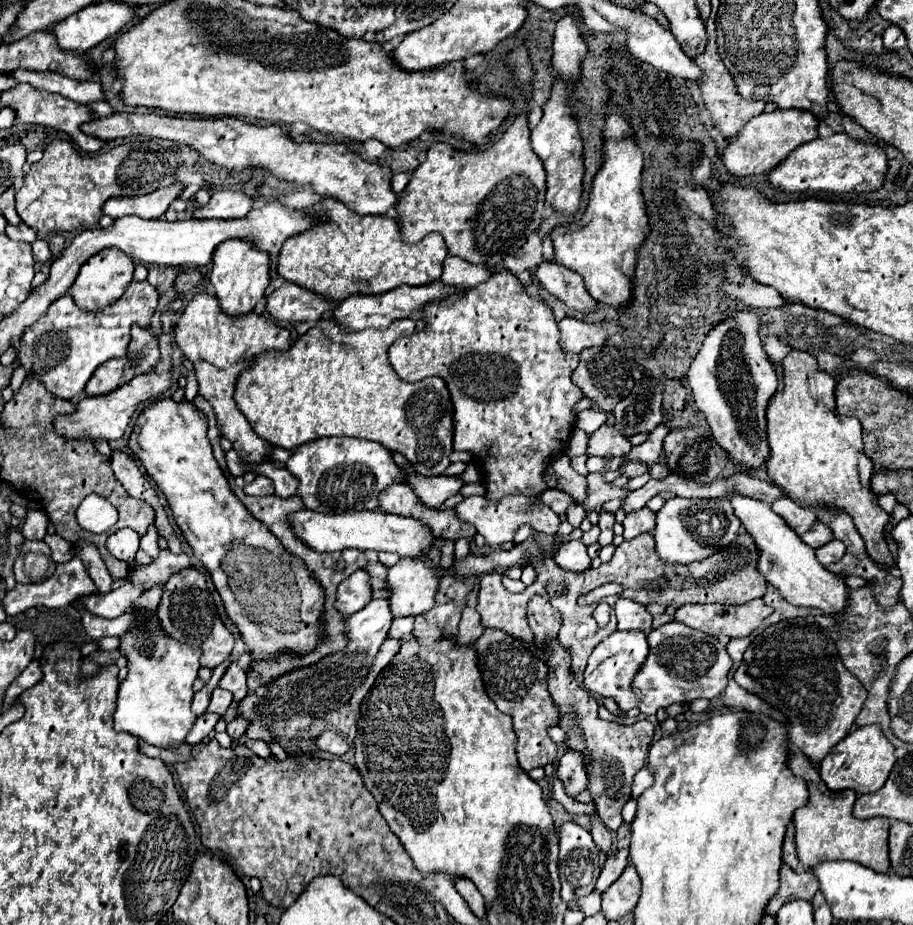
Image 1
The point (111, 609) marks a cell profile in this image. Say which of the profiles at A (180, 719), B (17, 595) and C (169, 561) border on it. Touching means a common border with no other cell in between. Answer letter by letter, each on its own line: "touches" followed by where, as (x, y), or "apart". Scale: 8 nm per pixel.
A: touches (137, 600)
B: touches (86, 596)
C: touches (137, 583)

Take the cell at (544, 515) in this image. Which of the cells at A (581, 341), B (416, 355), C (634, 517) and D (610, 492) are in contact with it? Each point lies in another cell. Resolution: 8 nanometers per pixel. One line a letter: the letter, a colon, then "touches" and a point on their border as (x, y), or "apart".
A: apart
B: touches (509, 495)
C: apart
D: apart

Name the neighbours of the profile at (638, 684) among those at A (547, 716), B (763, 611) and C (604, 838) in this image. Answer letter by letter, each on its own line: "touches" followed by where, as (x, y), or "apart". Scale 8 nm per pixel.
A: apart
B: touches (696, 629)
C: apart

